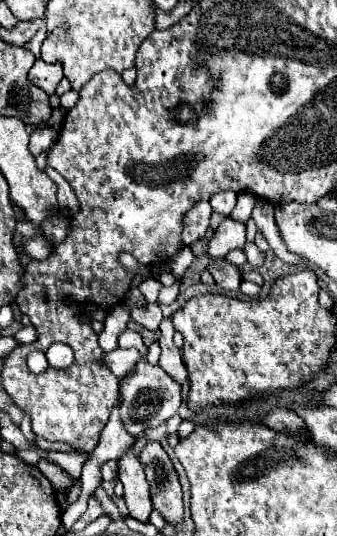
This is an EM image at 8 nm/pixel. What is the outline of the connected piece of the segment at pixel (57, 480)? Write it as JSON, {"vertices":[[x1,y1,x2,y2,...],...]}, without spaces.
{"vertices":[[40,461,38,465,36,465,48,479,50,479,50,483,54,485,54,487,72,487,72,481,54,465,54,463,46,463,46,461]]}

